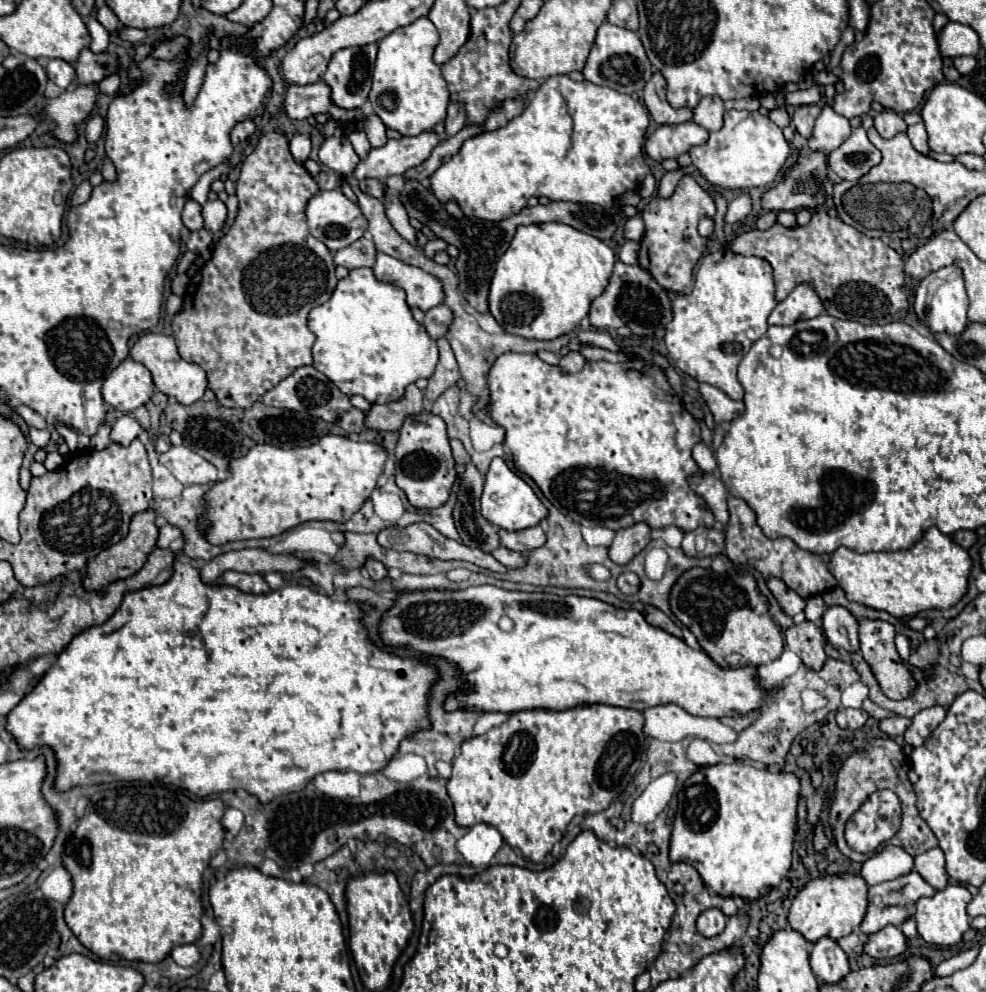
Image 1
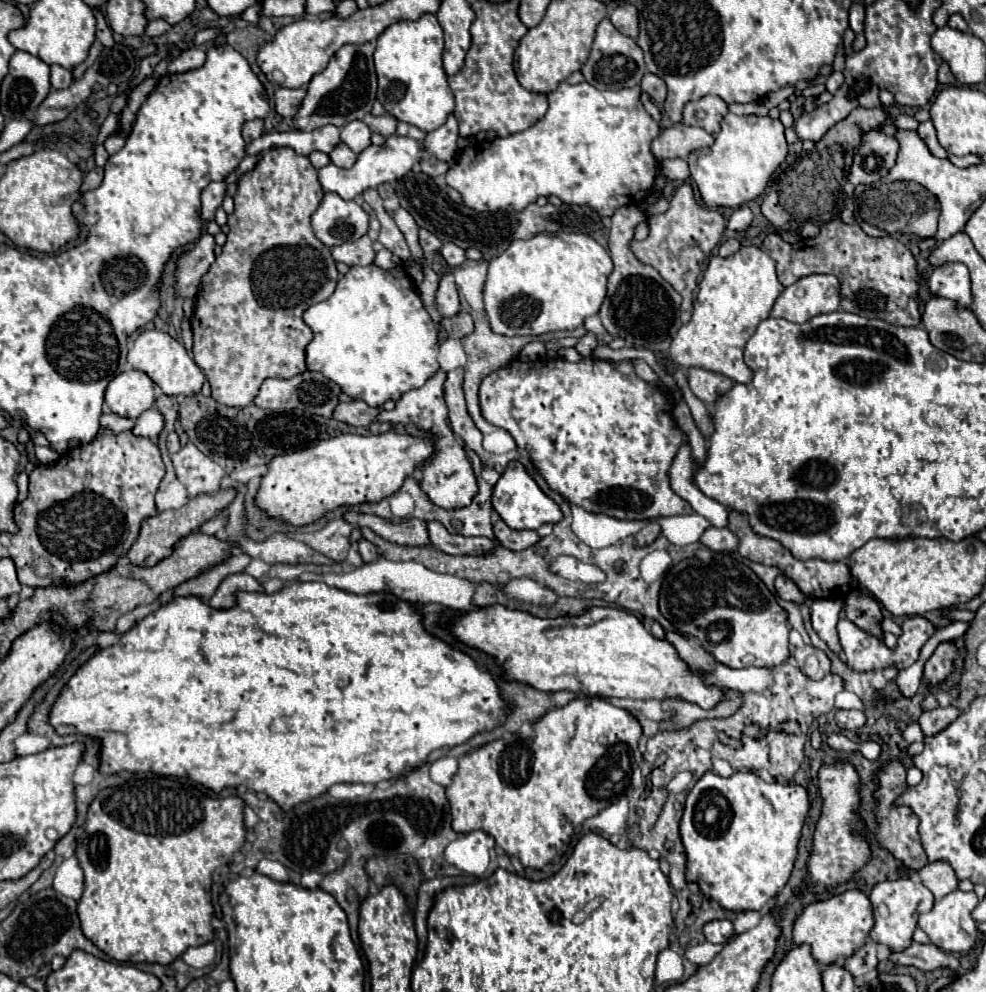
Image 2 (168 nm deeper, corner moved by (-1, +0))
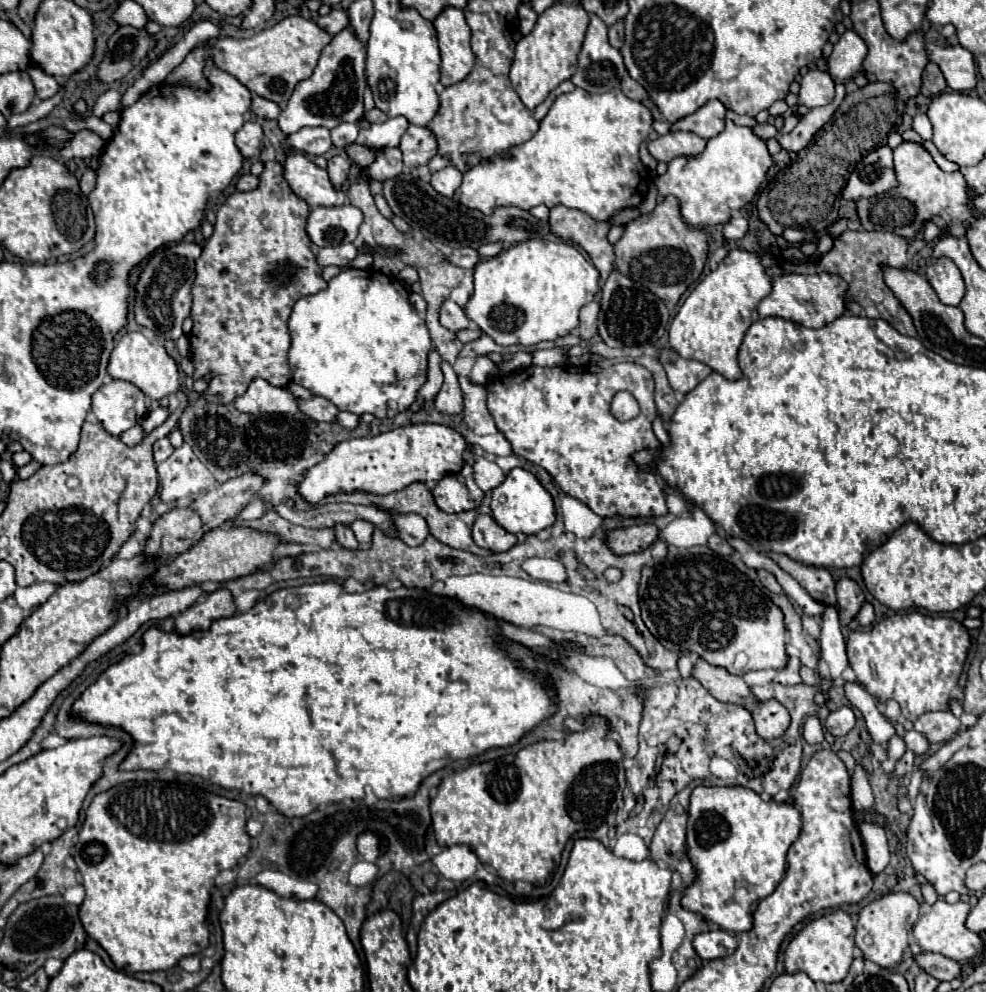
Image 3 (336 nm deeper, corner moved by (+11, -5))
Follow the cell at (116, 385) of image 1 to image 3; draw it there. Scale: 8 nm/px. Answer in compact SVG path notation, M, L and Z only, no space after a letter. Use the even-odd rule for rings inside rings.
M112 380L92 394L92 412L98 416L108 434L120 436L144 418L144 400L144 394L132 382Z

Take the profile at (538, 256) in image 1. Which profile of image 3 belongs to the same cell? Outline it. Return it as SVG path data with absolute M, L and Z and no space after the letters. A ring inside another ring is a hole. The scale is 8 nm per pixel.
M524 240L474 268L474 294L464 312L500 346L556 340L578 326L578 312L600 290L600 272L568 242Z

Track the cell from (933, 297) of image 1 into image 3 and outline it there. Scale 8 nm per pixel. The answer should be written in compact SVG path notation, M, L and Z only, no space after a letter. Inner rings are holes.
M938 258L928 266L926 278L942 304L958 306L964 298L964 280L958 266L948 258Z

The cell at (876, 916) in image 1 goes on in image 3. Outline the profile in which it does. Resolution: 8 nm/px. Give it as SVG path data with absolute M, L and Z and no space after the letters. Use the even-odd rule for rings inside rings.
M892 892L868 902L858 914L856 946L862 950L866 960L872 960L882 968L890 968L898 964L902 952L908 948L908 932L918 920L918 914L920 914L920 904L908 892Z

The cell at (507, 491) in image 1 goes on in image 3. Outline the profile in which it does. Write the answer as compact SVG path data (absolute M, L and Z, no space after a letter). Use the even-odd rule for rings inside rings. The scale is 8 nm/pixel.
M514 468L512 472L506 474L504 482L496 486L490 492L490 508L492 508L492 518L512 534L538 534L544 528L550 528L554 524L554 502L552 496L542 488L542 484L536 480L534 474Z

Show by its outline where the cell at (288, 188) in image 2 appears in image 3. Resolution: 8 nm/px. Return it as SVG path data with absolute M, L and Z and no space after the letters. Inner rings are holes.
M264 162L264 170L258 176L260 184L258 188L250 190L250 192L234 192L226 198L226 202L218 208L216 212L216 224L214 224L214 234L210 236L210 240L206 240L204 248L202 248L202 256L196 260L196 280L192 284L192 332L188 334L190 340L190 360L194 364L194 378L202 378L202 376L210 376L208 388L204 392L204 398L208 402L214 404L232 404L238 396L242 396L248 388L248 384L254 378L262 378L272 386L288 386L292 380L292 370L288 364L288 348L290 348L290 330L288 330L288 316L292 312L292 306L298 298L302 296L310 296L316 294L320 290L326 288L326 280L322 278L322 268L318 266L318 262L314 260L314 254L310 250L310 238L304 230L306 226L306 218L310 214L308 204L294 194L294 190L290 190L290 184L286 182L284 174L282 174L282 164L280 162Z

